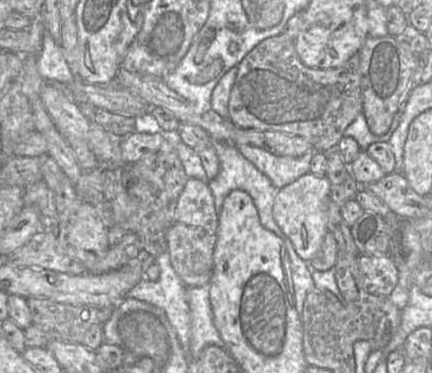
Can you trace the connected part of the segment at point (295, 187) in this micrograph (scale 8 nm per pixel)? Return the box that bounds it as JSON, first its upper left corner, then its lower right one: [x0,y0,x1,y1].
[273,174,330,262]

